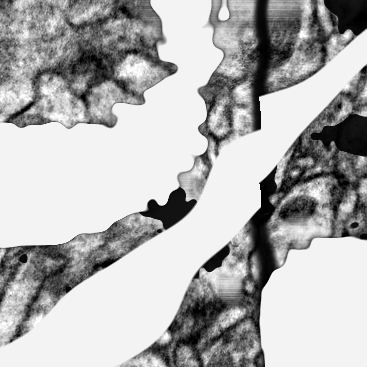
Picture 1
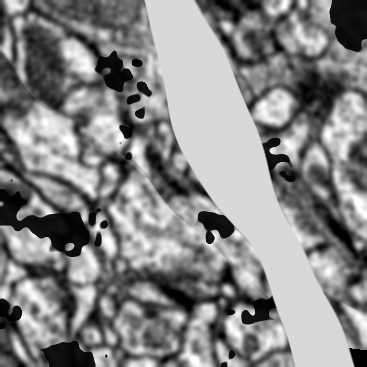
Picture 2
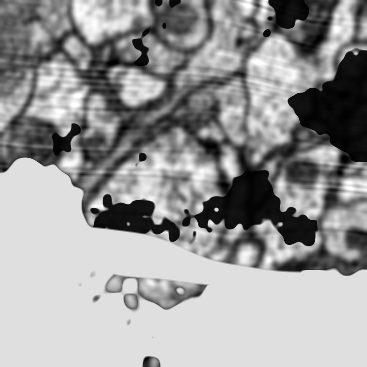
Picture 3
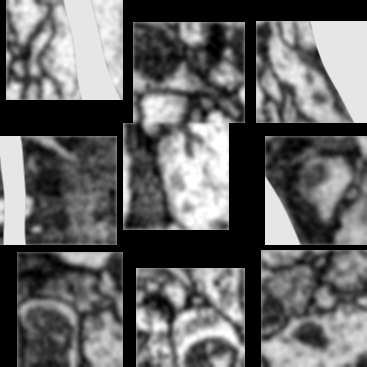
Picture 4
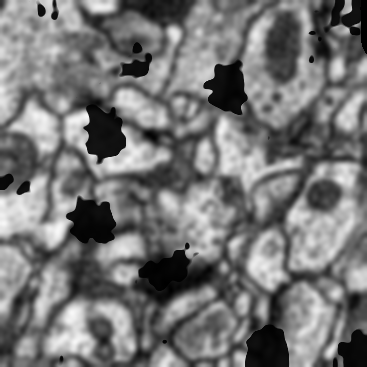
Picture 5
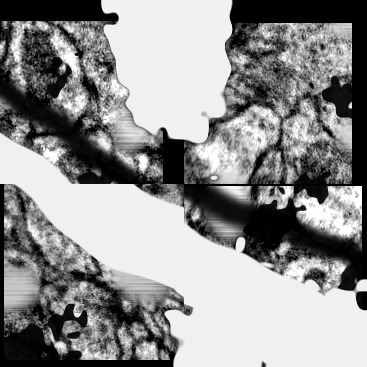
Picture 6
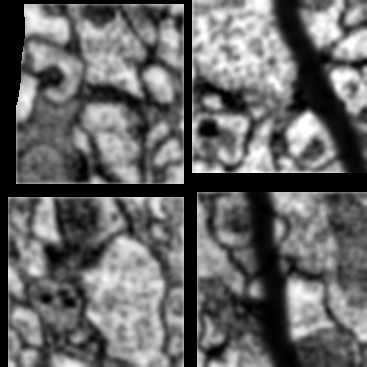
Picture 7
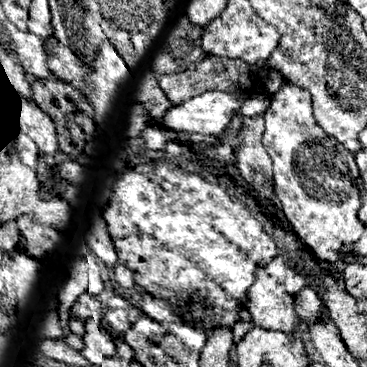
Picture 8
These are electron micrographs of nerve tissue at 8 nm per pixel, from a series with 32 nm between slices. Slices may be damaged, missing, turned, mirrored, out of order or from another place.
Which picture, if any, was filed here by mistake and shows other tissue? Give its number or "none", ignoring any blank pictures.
4

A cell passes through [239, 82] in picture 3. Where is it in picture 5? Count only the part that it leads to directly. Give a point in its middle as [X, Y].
[204, 154]

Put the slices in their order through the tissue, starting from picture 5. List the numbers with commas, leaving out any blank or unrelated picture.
5, 6, 1, 2, 8, 7, 3

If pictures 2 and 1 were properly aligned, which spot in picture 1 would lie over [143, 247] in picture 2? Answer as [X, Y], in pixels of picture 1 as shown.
[228, 269]

